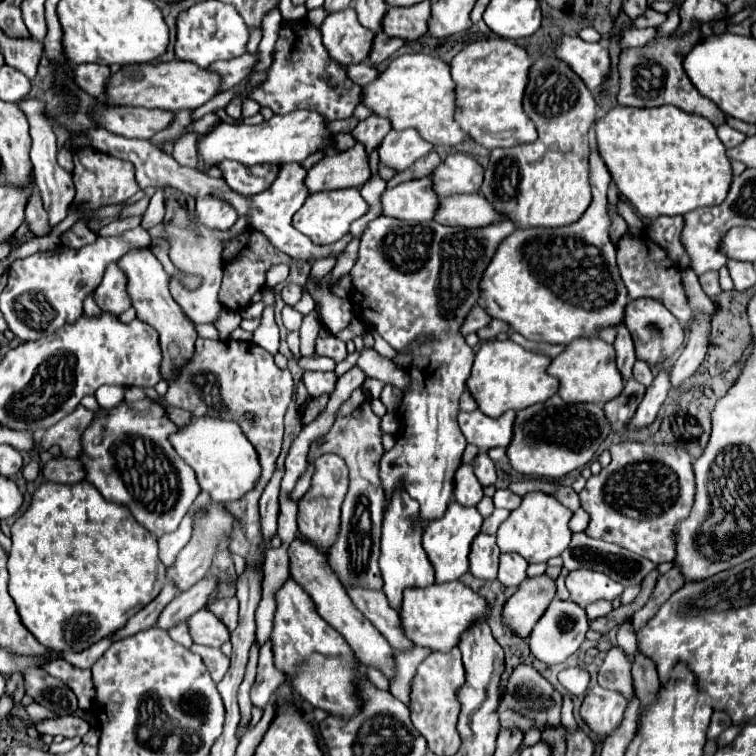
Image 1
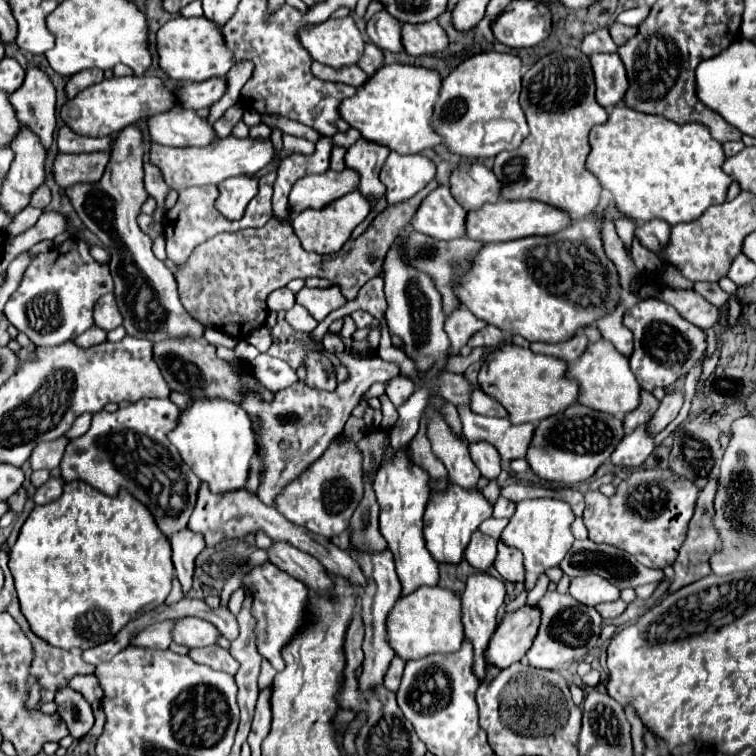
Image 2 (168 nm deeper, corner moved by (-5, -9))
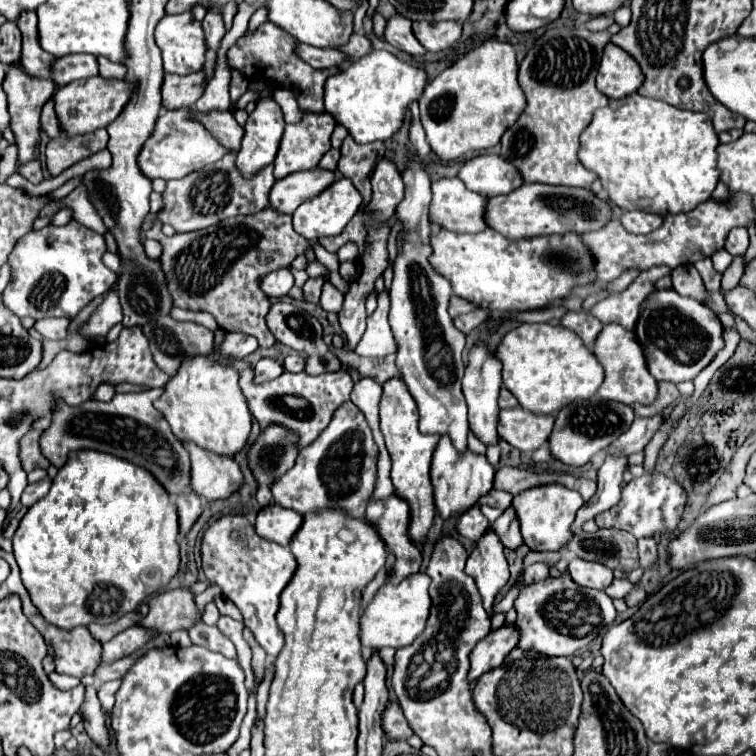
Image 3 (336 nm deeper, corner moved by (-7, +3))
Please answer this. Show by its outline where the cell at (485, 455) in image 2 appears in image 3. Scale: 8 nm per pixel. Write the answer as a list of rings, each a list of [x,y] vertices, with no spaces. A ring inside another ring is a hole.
[[[477,344],[473,346],[471,354],[469,354],[469,364],[465,368],[465,376],[463,376],[463,394],[469,406],[469,426],[471,432],[485,444],[485,446],[495,446],[499,442],[499,434],[497,434],[497,396],[499,396],[499,388],[501,388],[501,364],[499,360],[495,360],[493,354],[487,352],[485,344]]]

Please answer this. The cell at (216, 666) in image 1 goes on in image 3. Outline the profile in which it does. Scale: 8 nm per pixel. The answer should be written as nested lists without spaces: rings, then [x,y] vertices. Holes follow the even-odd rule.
[[[201,622],[189,630],[189,636],[191,636],[193,644],[197,644],[197,646],[203,646],[211,652],[219,652],[227,658],[237,658],[233,642],[225,634],[221,634],[217,626],[207,626]]]

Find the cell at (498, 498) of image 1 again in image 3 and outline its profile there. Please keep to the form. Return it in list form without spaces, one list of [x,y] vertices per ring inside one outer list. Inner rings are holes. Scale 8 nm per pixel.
[[[493,490],[489,496],[483,496],[483,498],[481,498],[481,504],[489,504],[489,506],[495,506],[495,508],[507,510],[507,508],[511,506],[511,500],[513,500],[513,496],[511,496],[509,492]]]

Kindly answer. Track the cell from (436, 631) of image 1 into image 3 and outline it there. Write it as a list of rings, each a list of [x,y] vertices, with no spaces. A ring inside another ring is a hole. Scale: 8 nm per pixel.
[[[417,572],[401,584],[383,584],[375,594],[373,602],[361,614],[361,644],[369,648],[403,648],[413,644],[413,640],[425,630],[429,610],[431,610],[431,596],[429,596],[429,576],[425,572]]]

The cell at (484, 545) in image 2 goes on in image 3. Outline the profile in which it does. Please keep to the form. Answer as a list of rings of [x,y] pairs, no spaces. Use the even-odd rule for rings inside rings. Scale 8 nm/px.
[[[471,508],[469,512],[465,512],[463,516],[457,518],[457,530],[463,538],[477,542],[489,530],[489,522],[485,520],[485,516],[481,514],[479,508]]]

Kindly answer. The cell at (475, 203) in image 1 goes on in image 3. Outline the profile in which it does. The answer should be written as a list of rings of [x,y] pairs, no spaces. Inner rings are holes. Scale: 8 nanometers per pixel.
[[[523,184],[521,188],[509,194],[489,198],[485,208],[487,226],[511,240],[543,234],[565,234],[571,230],[585,234],[603,228],[609,220],[611,220],[609,206],[603,200],[599,200],[591,190],[549,184]]]

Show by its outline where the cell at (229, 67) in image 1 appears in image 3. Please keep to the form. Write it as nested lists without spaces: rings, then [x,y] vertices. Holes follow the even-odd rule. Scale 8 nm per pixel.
[[[193,72],[187,76],[165,74],[163,86],[161,86],[163,108],[177,110],[177,108],[195,106],[195,102],[203,96],[207,82],[209,78],[205,72]]]

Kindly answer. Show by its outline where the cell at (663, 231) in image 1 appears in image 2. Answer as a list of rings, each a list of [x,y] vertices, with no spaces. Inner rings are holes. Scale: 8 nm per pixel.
[[[663,220],[639,222],[635,228],[635,238],[651,252],[659,252],[659,248],[663,248],[669,242],[669,236],[671,236],[671,226]]]

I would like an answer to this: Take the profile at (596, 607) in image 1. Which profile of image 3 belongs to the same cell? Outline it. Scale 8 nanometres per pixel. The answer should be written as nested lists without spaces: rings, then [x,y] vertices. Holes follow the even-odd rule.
[[[615,578],[613,584],[611,584],[605,592],[607,592],[607,596],[611,596],[611,598],[615,600],[615,598],[625,598],[625,594],[627,594],[631,588],[633,588],[633,584],[631,584],[629,580],[617,580],[617,578]]]

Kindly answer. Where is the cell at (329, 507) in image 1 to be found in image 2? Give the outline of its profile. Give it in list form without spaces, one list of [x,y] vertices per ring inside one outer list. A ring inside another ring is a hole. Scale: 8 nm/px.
[[[343,434],[335,438],[329,444],[329,450],[299,476],[299,480],[293,480],[283,488],[283,494],[275,498],[275,508],[283,512],[287,520],[293,524],[305,526],[307,530],[333,538],[341,534],[349,520],[359,506],[359,500],[363,498],[363,454],[359,452],[355,442],[347,442]]]

